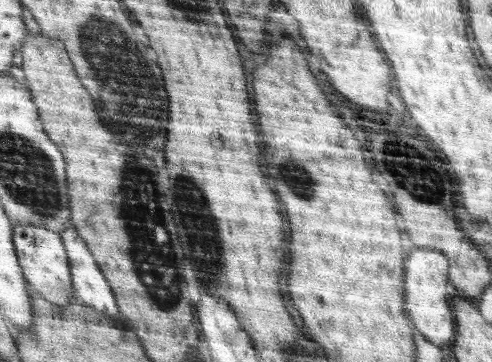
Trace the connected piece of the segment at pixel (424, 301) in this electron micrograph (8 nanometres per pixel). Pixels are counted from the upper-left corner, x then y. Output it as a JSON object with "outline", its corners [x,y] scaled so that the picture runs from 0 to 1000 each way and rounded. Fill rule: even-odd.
{"outline":[[[843,685],[827,713],[827,862],[843,884],[843,906],[880,950],[913,956],[929,925],[929,884],[921,884],[919,854],[909,845],[913,823],[915,715],[876,685]]]}

